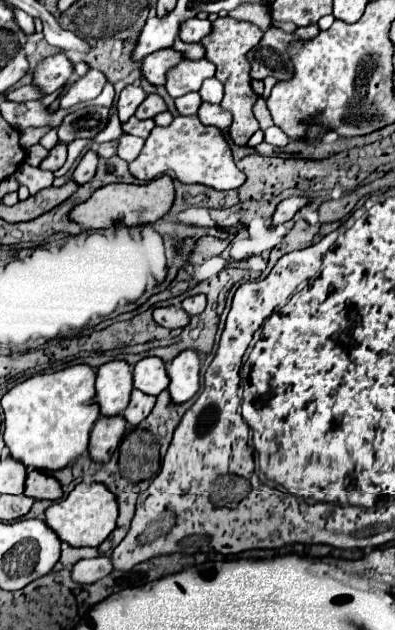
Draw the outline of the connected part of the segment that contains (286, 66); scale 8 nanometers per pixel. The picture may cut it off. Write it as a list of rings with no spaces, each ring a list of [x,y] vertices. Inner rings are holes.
[[[312,24],[308,28],[298,28],[292,34],[282,32],[278,28],[270,28],[264,32],[262,42],[250,50],[248,60],[252,64],[252,78],[264,80],[268,76],[276,78],[278,82],[290,80],[294,76],[294,64],[288,54],[288,46],[294,40],[312,40],[320,34],[318,26]]]

